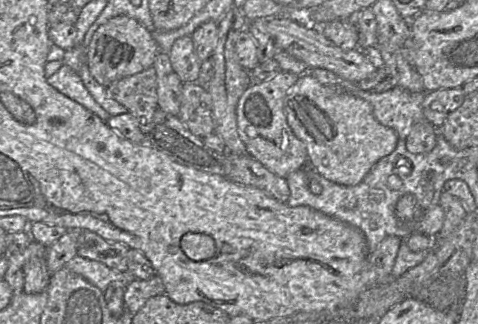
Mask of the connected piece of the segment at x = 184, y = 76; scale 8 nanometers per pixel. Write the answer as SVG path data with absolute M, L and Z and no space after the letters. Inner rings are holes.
M190 36L177 39L168 53L171 66L182 83L195 83L199 76L200 61Z

